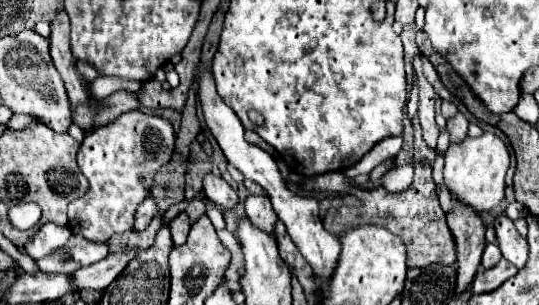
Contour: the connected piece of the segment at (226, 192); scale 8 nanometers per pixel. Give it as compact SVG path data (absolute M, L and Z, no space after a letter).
M208 174L204 178L204 194L218 206L222 206L224 210L234 210L238 200L238 194L234 188L230 188L230 184L224 178L218 178L214 174Z

